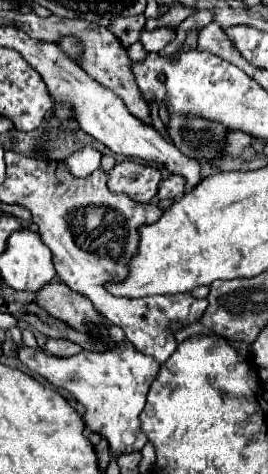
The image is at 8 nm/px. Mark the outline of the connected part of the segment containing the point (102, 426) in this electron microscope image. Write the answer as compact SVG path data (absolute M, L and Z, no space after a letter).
M123 341L115 349L105 353L81 351L73 357L55 357L39 347L17 347L17 357L31 371L43 375L51 385L59 389L67 389L81 405L87 407L85 425L89 431L103 435L109 441L111 453L123 455L141 451L147 443L145 433L141 431L139 415L145 407L145 399L153 379L159 373L159 363L149 355L137 351L131 343Z

